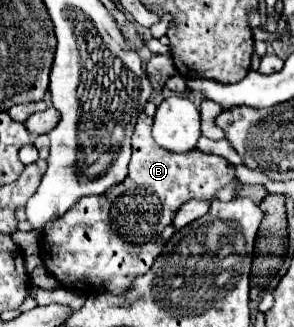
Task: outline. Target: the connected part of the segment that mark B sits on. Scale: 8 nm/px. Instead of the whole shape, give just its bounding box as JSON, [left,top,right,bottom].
[40,113,268,293]

